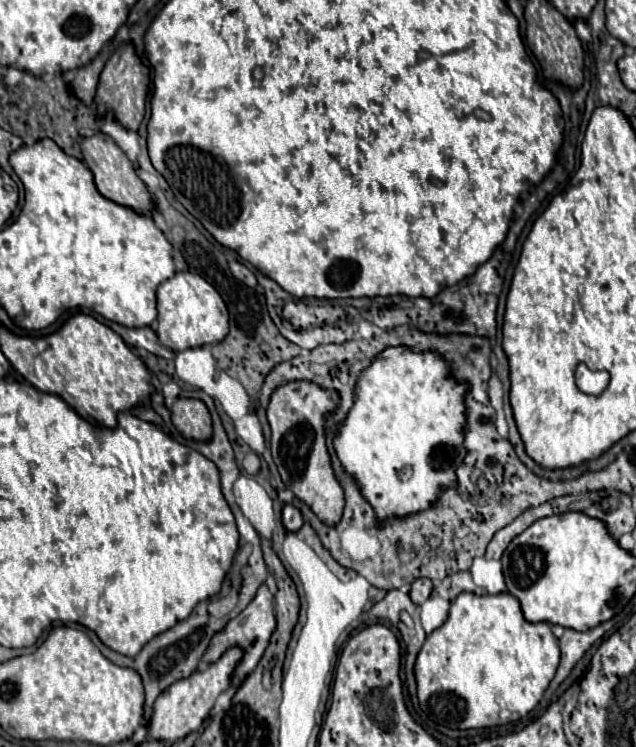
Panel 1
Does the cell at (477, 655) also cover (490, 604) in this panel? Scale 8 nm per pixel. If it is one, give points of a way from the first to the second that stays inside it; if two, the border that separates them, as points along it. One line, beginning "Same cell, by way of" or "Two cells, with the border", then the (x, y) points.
Same cell, by way of (479, 630), (485, 622)

